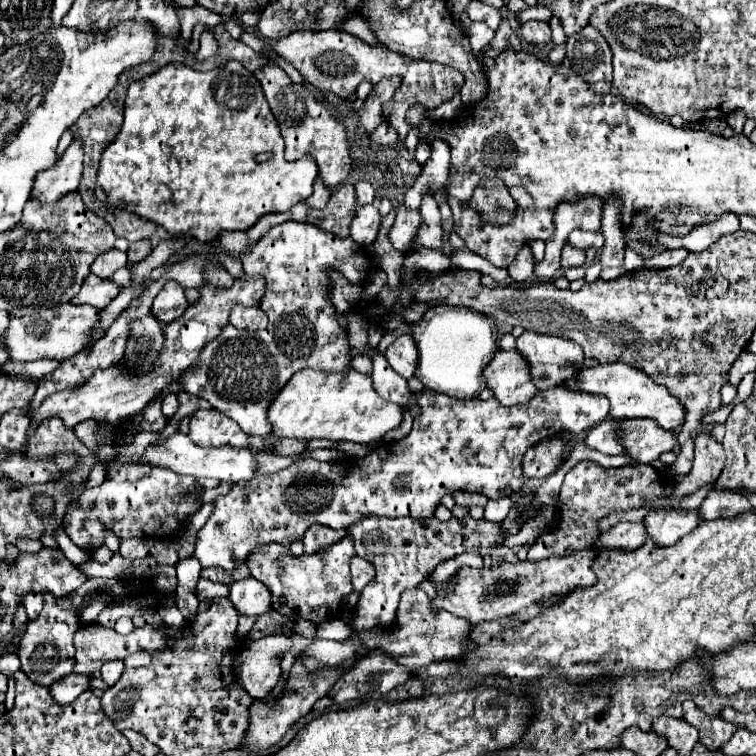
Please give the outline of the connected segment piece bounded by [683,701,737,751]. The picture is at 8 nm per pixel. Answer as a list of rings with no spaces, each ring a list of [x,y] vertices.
[[[693,701],[683,703],[683,719],[699,729],[699,743],[709,747],[709,751],[721,749],[721,745],[727,743],[737,729],[733,723],[703,713]]]

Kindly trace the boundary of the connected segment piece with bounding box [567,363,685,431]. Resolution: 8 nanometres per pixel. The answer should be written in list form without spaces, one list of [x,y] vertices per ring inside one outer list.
[[[613,363],[613,365],[597,365],[593,369],[581,369],[571,381],[567,381],[567,387],[573,391],[603,395],[611,403],[611,417],[617,421],[623,419],[655,419],[663,429],[677,429],[685,423],[685,411],[679,399],[669,395],[669,391],[663,385],[657,385],[651,381],[649,375],[643,371],[629,367],[625,363]]]

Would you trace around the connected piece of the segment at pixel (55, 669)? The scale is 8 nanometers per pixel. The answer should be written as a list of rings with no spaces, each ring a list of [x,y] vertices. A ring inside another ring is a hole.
[[[43,593],[43,597],[45,597],[45,607],[39,619],[29,621],[23,633],[23,643],[19,643],[17,657],[21,661],[21,671],[31,681],[35,681],[37,685],[49,687],[51,683],[55,683],[57,679],[63,679],[73,671],[73,663],[75,663],[73,633],[79,627],[79,615],[75,615],[75,611],[63,611],[51,593]]]

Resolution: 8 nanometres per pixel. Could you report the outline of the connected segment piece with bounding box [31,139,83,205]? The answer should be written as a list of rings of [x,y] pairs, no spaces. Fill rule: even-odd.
[[[75,139],[69,149],[65,151],[65,155],[61,157],[61,161],[57,161],[53,167],[49,167],[47,171],[41,171],[35,177],[33,189],[31,189],[31,197],[37,199],[39,203],[57,203],[63,195],[77,191],[79,179],[81,179],[81,171],[83,171],[83,145],[79,143],[79,139]]]

